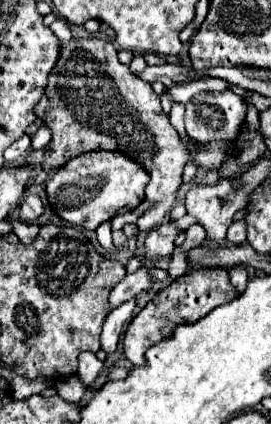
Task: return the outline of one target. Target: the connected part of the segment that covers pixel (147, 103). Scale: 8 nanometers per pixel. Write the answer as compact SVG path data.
M73 38L69 42L63 42L59 62L49 74L45 96L35 106L35 112L53 132L43 162L43 168L47 172L61 168L73 156L97 148L121 150L133 156L137 162L145 164L151 174L151 182L145 194L147 200L155 202L157 206L153 206L149 212L145 212L145 216L137 220L139 232L149 232L167 218L175 202L175 192L181 184L183 168L191 158L195 158L195 164L205 170L219 170L225 164L235 162L235 142L211 142L207 148L193 144L195 152L189 152L181 144L177 130L161 110L159 94L153 92L151 84L135 76L129 66L119 62L115 46L107 40Z

